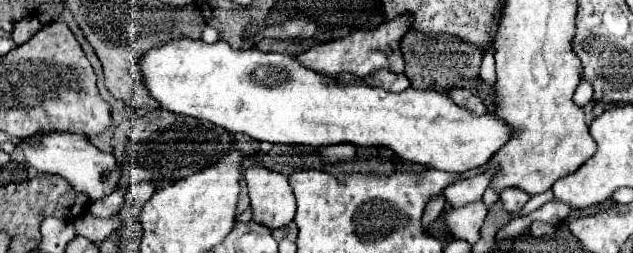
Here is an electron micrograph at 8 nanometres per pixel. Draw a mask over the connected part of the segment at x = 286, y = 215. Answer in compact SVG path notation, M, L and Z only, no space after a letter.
M249 167L245 171L245 181L249 187L253 221L269 229L279 229L293 221L297 209L295 195L285 175L265 167Z

